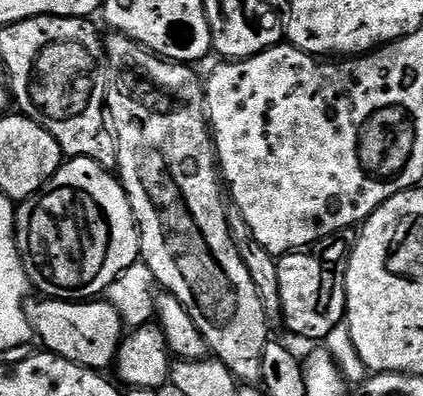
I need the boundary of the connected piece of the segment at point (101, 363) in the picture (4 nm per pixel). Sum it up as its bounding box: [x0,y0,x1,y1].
[30,299,125,372]

